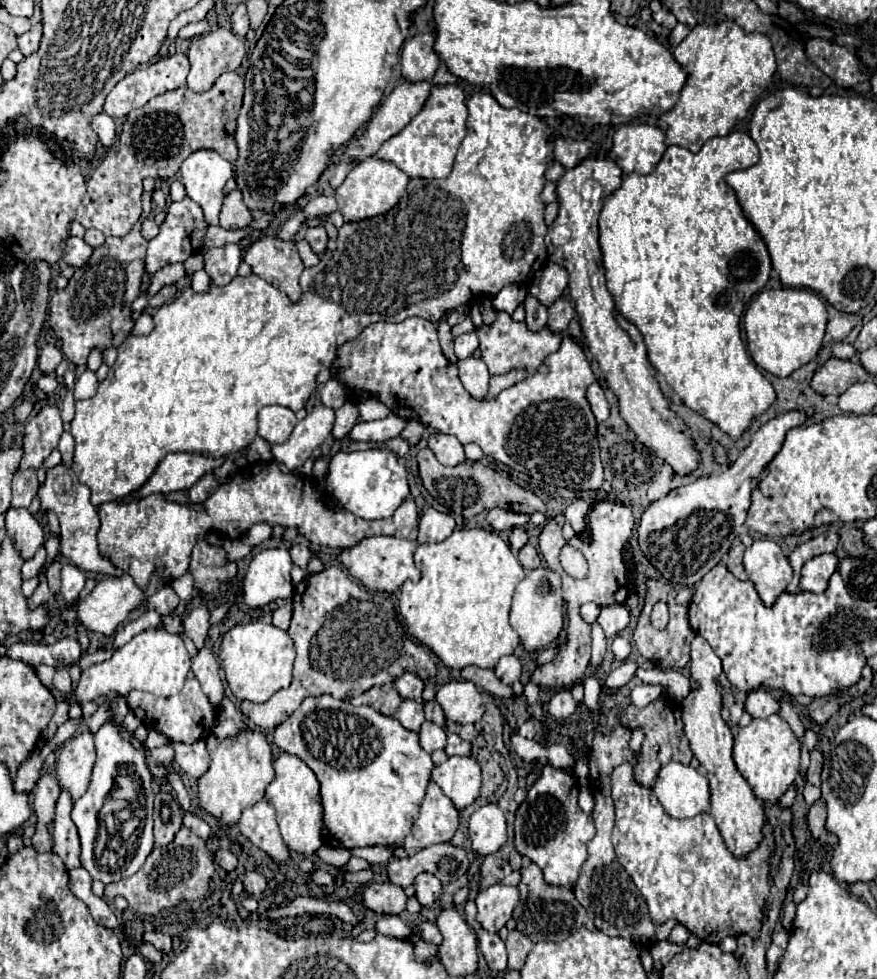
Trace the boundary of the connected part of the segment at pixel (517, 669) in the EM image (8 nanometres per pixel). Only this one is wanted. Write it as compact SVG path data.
M507 655L507 657L501 657L497 667L495 667L495 675L505 683L505 685L513 685L519 675L521 675L521 663L515 655Z

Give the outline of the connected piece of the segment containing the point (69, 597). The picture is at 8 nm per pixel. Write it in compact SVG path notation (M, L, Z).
M65 563L61 569L61 595L65 601L75 601L85 585L85 575L73 563Z

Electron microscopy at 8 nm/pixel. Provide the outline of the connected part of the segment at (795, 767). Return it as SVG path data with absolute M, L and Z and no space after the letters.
M779 715L753 719L747 727L741 727L735 737L733 761L759 801L777 803L799 773L799 741L789 723Z

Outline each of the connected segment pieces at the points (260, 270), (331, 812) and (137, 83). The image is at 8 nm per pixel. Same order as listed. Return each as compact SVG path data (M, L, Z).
M263 237L255 241L249 251L245 251L243 259L251 265L255 275L277 287L291 301L301 297L299 275L303 273L305 265L293 241Z
M319 695L307 697L281 725L277 725L271 741L279 749L297 755L317 775L321 783L325 845L343 849L369 845L403 847L403 841L419 815L433 769L431 755L421 749L417 733L405 729L395 717L381 715L369 705L355 707L349 701L341 701L331 695Z
M175 53L167 59L159 59L157 63L151 63L147 67L141 67L141 69L135 69L131 75L127 75L125 79L121 79L113 91L107 95L105 99L105 113L111 115L113 119L117 117L127 117L129 111L137 109L137 107L143 107L149 99L165 93L165 91L173 91L173 89L179 89L179 87L185 87L185 79L187 79L187 73L189 73L189 59L185 53Z

